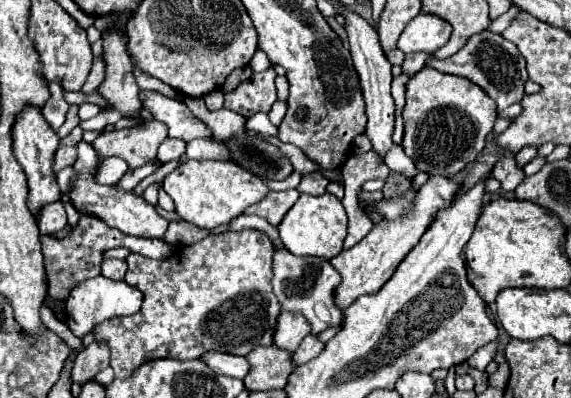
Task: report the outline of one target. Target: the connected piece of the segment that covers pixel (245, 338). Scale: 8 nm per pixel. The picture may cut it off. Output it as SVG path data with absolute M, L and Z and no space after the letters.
M259 230L223 232L207 236L195 244L183 244L173 256L165 260L151 260L141 254L127 256L129 270L125 274L127 284L135 286L145 298L143 306L133 316L121 316L101 322L91 332L97 342L107 342L111 350L109 366L117 378L127 378L137 366L157 358L193 360L205 352L217 350L235 356L247 356L255 346L273 344L275 322L281 312L279 300L273 294L273 244Z

